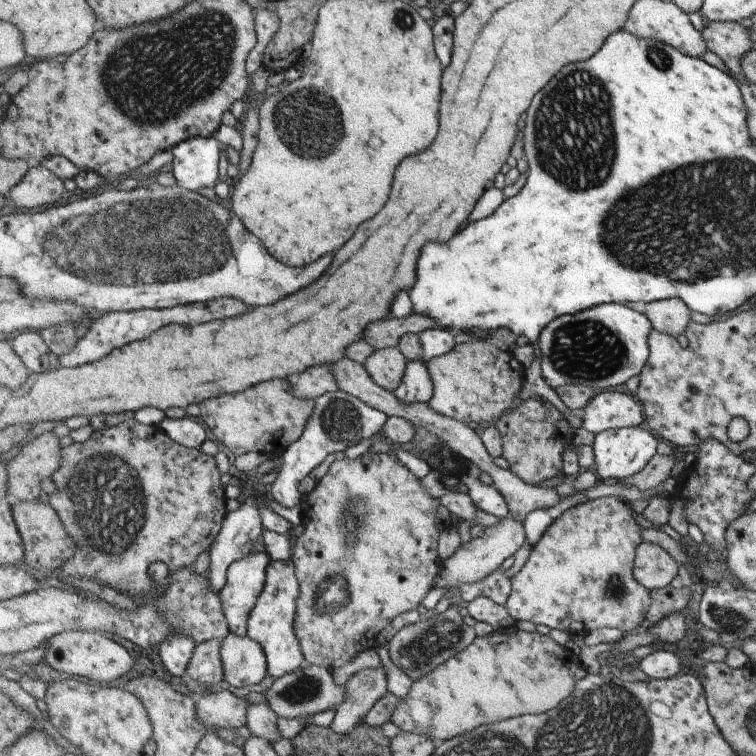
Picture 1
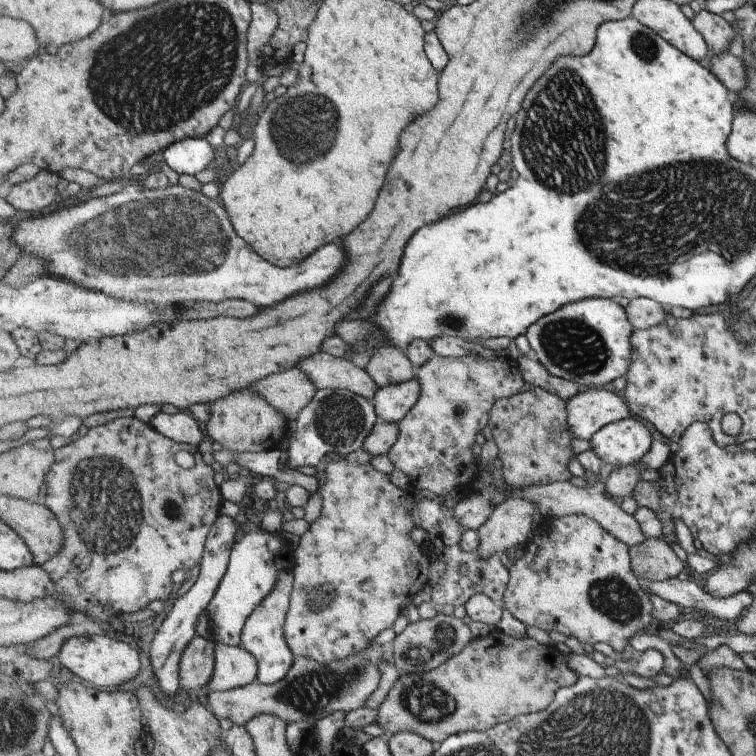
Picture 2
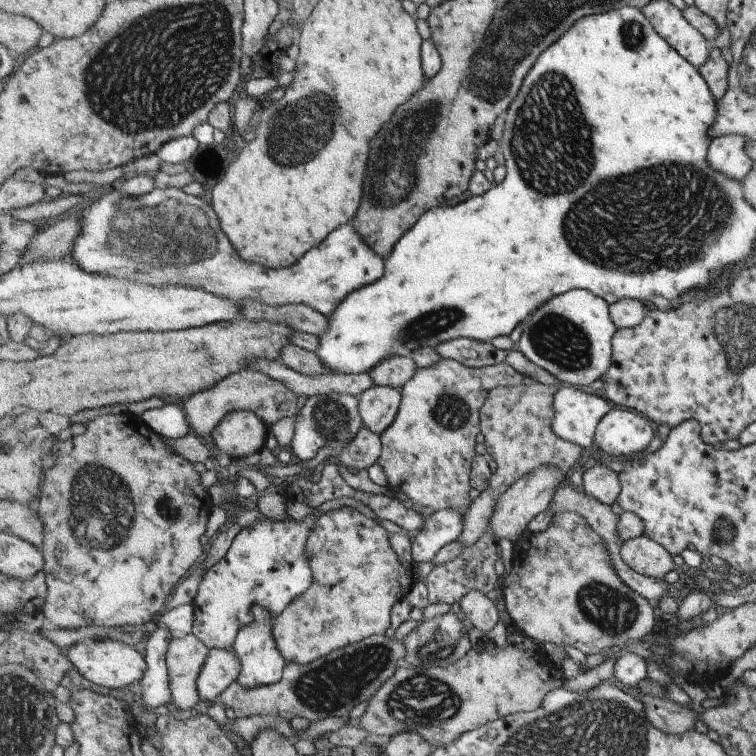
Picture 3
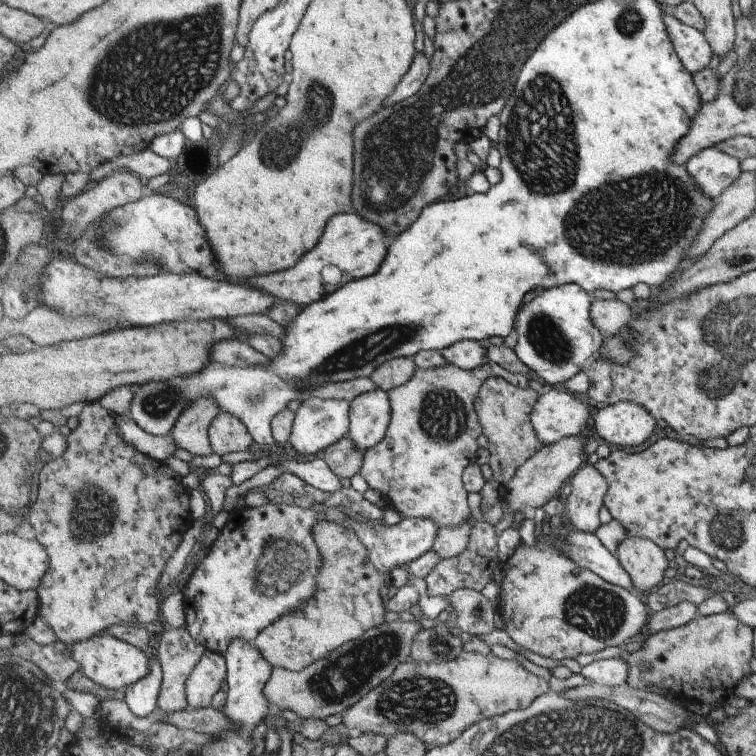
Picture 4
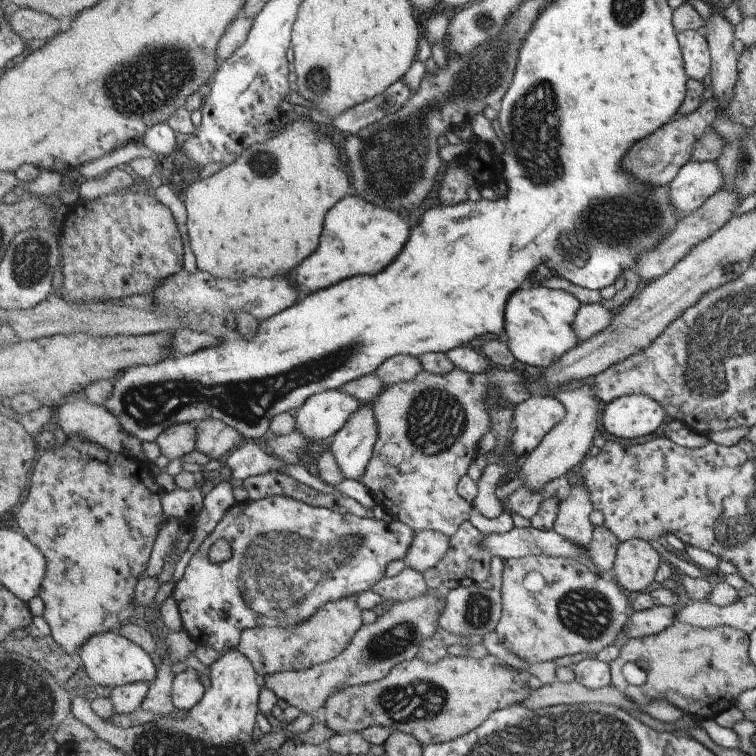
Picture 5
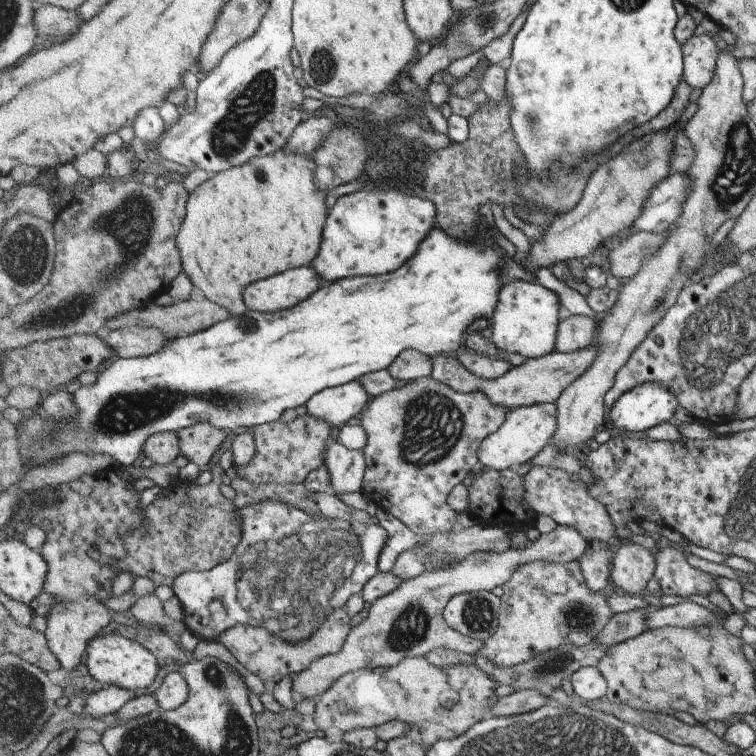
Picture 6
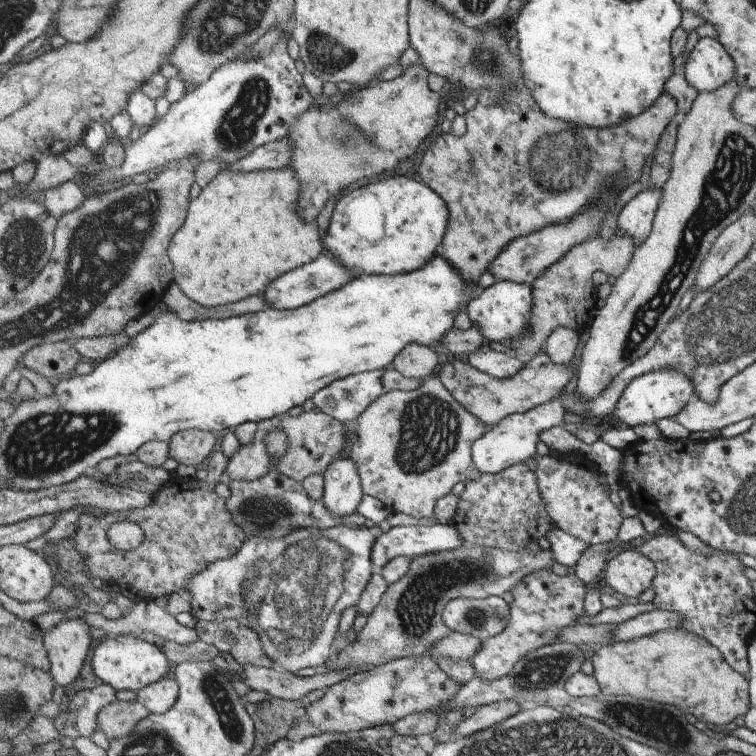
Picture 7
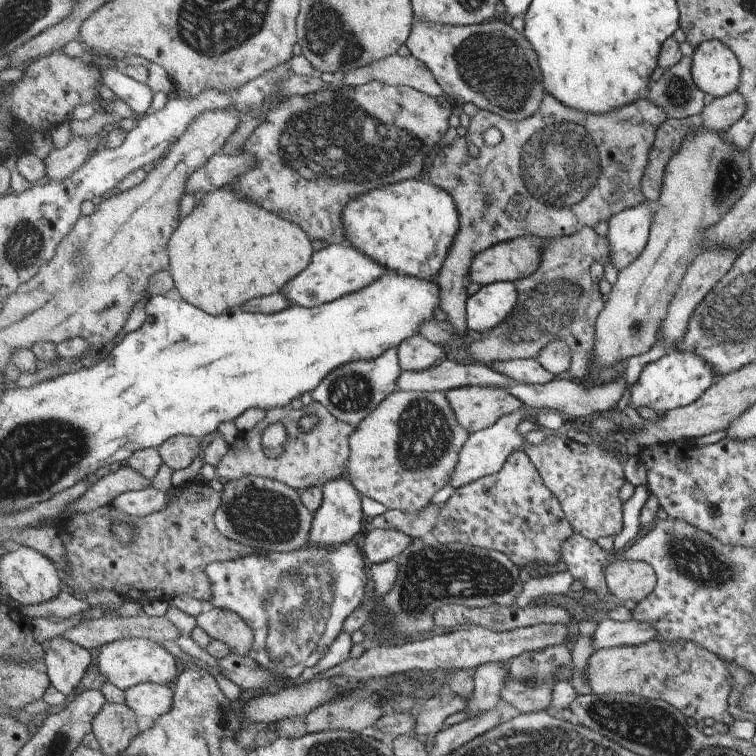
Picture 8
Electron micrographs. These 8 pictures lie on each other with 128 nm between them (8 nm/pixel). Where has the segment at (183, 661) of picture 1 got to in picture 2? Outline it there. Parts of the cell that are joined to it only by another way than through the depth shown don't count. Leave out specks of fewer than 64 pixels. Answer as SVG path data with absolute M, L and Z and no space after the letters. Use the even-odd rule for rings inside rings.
M222 515L215 522L214 528L207 537L206 552L203 555L202 563L200 564L200 573L194 585L169 609L167 616L162 621L158 628L152 645L150 646L150 660L154 676L157 678L160 688L169 698L176 698L177 692L180 689L180 673L178 670L183 652L187 650L187 646L191 644L193 638L196 637L196 625L199 621L199 616L206 612L213 596L217 594L219 584L223 582L225 574L227 574L228 564L233 554L233 548L239 537L241 536L241 524L235 524L234 518Z

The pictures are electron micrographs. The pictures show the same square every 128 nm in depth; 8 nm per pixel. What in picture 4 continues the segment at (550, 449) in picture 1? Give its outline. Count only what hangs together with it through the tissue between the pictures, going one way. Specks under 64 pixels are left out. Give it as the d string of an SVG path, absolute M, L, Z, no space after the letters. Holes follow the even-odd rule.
M491 377L481 389L479 398L475 400L475 412L477 418L483 426L483 435L487 439L487 449L489 452L489 466L495 471L495 478L491 482L486 482L483 490L480 492L481 513L486 513L496 502L500 502L501 486L505 488L510 480L514 477L517 469L527 464L541 448L545 448L547 444L539 440L535 426L531 422L531 414L533 414L533 406L537 404L540 395L527 386L515 386L503 377ZM472 517L463 524L463 526L442 527L439 530L439 538L435 540L434 550L441 556L441 559L449 559L459 556L471 540L471 530L475 526L475 521Z

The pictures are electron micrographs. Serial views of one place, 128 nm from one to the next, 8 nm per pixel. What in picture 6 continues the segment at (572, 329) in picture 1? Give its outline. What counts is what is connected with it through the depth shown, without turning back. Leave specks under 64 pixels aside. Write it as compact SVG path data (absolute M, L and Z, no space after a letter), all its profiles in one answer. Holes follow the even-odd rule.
M511 280L499 294L498 309L492 318L492 341L505 354L520 354L526 359L536 359L558 350L559 325L566 312L559 296L538 284Z

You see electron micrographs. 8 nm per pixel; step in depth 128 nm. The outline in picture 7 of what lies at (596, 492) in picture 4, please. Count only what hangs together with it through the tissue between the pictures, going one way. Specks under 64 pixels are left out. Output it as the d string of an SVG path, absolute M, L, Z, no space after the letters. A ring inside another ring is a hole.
M467 545L457 550L415 556L411 559L411 570L399 582L389 585L379 606L356 634L355 642L346 643L336 652L337 660L328 670L362 666L370 669L400 658L429 655L439 642L443 642L443 638L453 632L443 620L443 613L451 601L463 596L503 596L505 592L515 590L526 576L546 568L552 561L555 561L552 545L548 549L540 548L537 553L531 553L529 548L518 553Z

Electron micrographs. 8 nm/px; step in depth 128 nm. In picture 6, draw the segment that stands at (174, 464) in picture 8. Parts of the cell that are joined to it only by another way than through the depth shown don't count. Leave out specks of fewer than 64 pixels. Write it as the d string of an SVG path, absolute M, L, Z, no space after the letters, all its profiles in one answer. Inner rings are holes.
M197 423L179 431L181 455L197 465L209 464L214 454L219 454L227 431L211 423Z

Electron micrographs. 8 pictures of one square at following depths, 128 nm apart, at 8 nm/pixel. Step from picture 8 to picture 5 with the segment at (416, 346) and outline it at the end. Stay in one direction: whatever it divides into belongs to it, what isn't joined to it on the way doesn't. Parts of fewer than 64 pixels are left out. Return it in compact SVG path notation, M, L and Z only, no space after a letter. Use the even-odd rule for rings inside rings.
M393 356L377 369L377 376L383 380L385 389L417 378L423 372L423 364L416 356Z

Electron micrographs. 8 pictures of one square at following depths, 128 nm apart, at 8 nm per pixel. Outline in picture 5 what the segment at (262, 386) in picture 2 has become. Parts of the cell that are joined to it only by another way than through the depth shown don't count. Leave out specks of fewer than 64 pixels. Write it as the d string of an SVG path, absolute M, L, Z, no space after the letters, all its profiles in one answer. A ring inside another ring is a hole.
M195 422L174 424L157 438L156 444L168 459L183 458L185 454L197 450L197 428L199 426Z

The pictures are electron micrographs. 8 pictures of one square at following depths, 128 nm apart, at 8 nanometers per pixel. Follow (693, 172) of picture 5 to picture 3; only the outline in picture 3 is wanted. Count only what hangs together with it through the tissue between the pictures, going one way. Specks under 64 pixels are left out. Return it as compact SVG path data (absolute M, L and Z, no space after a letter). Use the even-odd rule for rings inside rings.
M739 134L714 138L708 149L708 161L711 167L719 170L727 178L735 178L735 180L745 178L753 164L753 160L743 150L745 142L747 138Z

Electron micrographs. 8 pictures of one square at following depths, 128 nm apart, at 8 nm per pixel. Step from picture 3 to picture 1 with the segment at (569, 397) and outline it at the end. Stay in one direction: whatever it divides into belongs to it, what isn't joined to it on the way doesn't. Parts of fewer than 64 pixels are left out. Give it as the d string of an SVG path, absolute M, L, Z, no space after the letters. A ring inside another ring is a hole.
M619 390L598 392L580 415L583 427L598 435L606 430L638 427L646 419L643 404Z

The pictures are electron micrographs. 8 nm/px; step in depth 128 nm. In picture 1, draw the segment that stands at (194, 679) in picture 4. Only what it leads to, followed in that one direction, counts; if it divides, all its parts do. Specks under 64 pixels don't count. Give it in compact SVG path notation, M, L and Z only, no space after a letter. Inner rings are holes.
M229 633L223 641L221 656L225 678L235 688L257 686L268 674L267 652L255 639Z

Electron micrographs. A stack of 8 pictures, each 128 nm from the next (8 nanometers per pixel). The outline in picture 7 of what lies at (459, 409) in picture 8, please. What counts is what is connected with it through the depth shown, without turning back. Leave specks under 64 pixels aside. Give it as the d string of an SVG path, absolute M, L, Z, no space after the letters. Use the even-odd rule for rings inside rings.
M539 352L523 370L511 378L497 378L482 370L477 370L470 362L465 363L459 358L444 364L439 377L443 384L461 402L471 414L481 418L490 428L499 424L505 417L515 413L529 412L546 402L558 399L567 388L571 388L576 378L576 370L569 364L553 362L545 352Z

